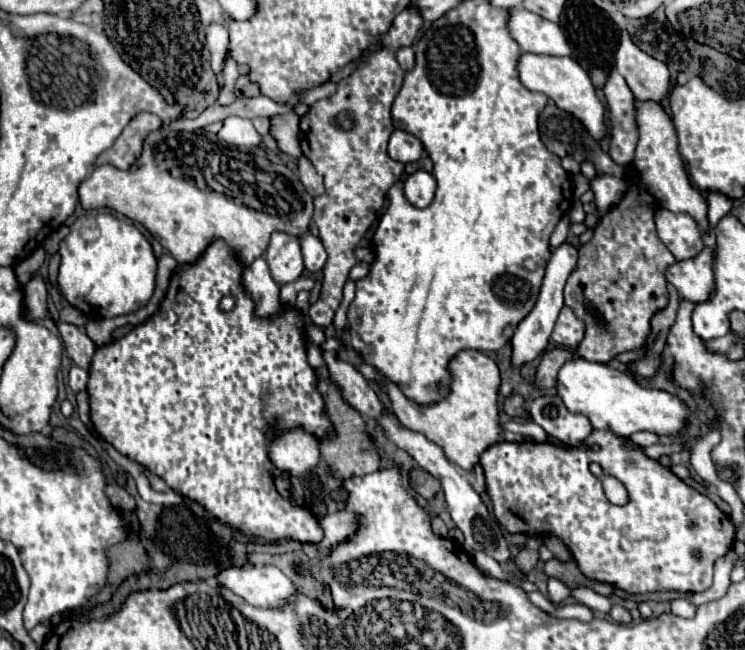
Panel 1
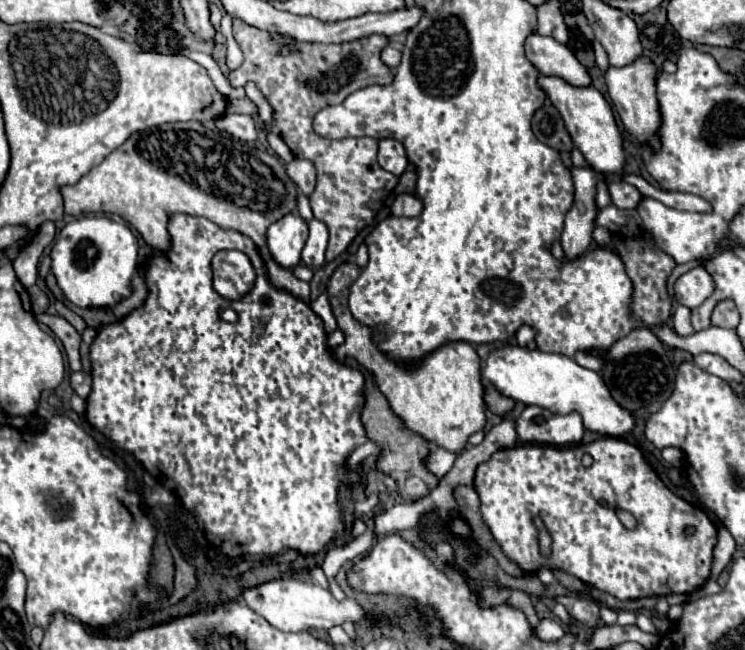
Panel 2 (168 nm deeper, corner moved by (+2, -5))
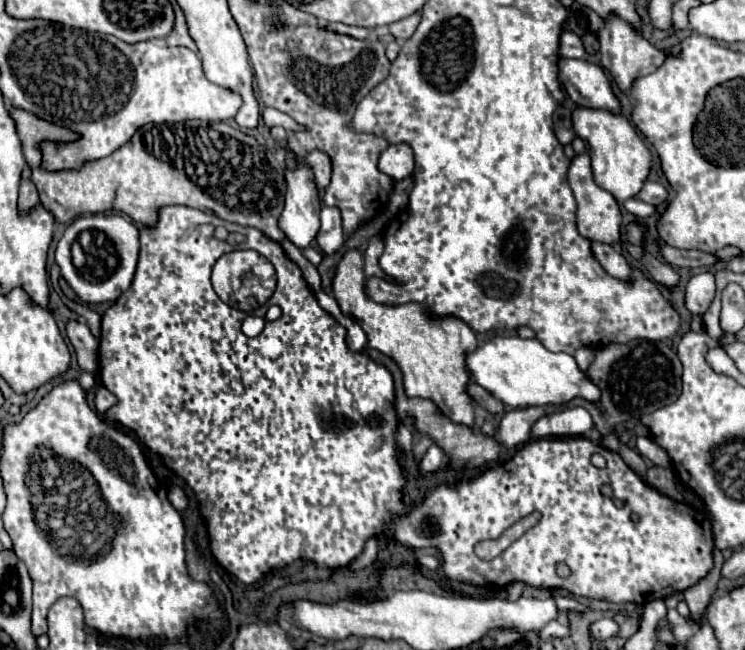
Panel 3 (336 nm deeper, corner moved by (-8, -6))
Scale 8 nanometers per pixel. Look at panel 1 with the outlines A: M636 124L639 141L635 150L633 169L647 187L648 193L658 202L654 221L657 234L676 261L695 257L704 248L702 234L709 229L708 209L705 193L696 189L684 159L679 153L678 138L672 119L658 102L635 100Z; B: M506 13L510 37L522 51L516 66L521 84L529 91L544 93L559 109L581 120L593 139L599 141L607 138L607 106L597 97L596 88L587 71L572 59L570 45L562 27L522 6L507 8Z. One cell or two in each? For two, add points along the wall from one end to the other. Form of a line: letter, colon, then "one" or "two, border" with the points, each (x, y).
A: two, border (659, 207), (664, 207), (674, 212), (686, 212), (696, 222), (701, 234)
B: two, border (522, 52), (547, 54), (571, 56)

